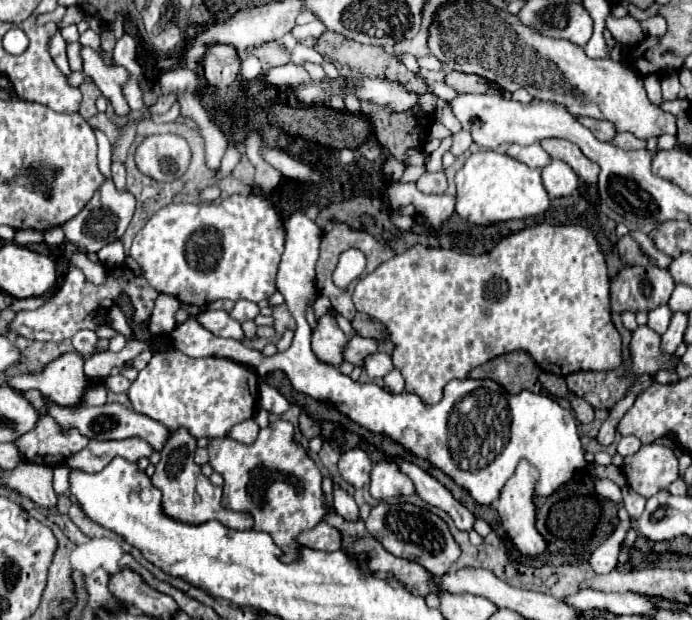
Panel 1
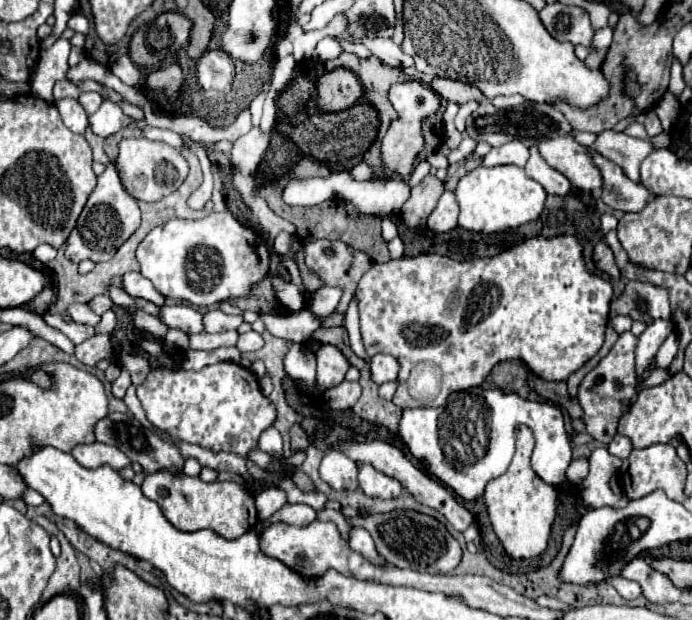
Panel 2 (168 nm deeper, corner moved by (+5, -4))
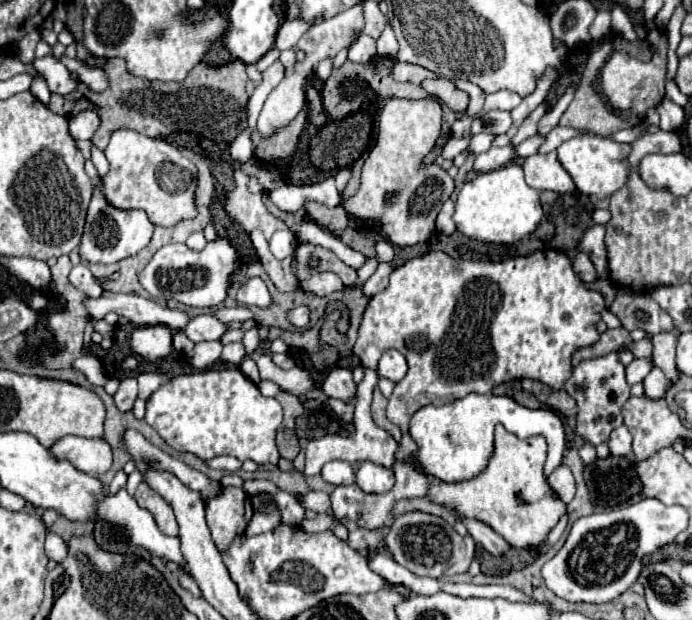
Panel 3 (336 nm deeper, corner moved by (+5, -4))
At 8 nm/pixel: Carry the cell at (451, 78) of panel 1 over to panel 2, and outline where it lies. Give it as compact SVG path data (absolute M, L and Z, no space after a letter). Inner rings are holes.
M435 78L431 82L431 88L443 98L443 100L449 100L449 102L455 102L455 104L465 104L465 102L471 102L471 100L483 100L483 94L471 86L471 84L463 84L463 82L457 82L457 80L449 80L449 78Z

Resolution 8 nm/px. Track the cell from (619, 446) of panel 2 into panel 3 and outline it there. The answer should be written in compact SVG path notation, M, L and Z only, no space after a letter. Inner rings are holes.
M619 426L611 432L609 450L615 456L631 456L631 434L629 434L627 426Z

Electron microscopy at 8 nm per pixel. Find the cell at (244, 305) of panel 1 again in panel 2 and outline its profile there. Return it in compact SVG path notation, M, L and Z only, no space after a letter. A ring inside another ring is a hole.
M209 310L203 316L205 332L225 332L225 330L237 330L243 324L243 316L229 316L221 310Z

